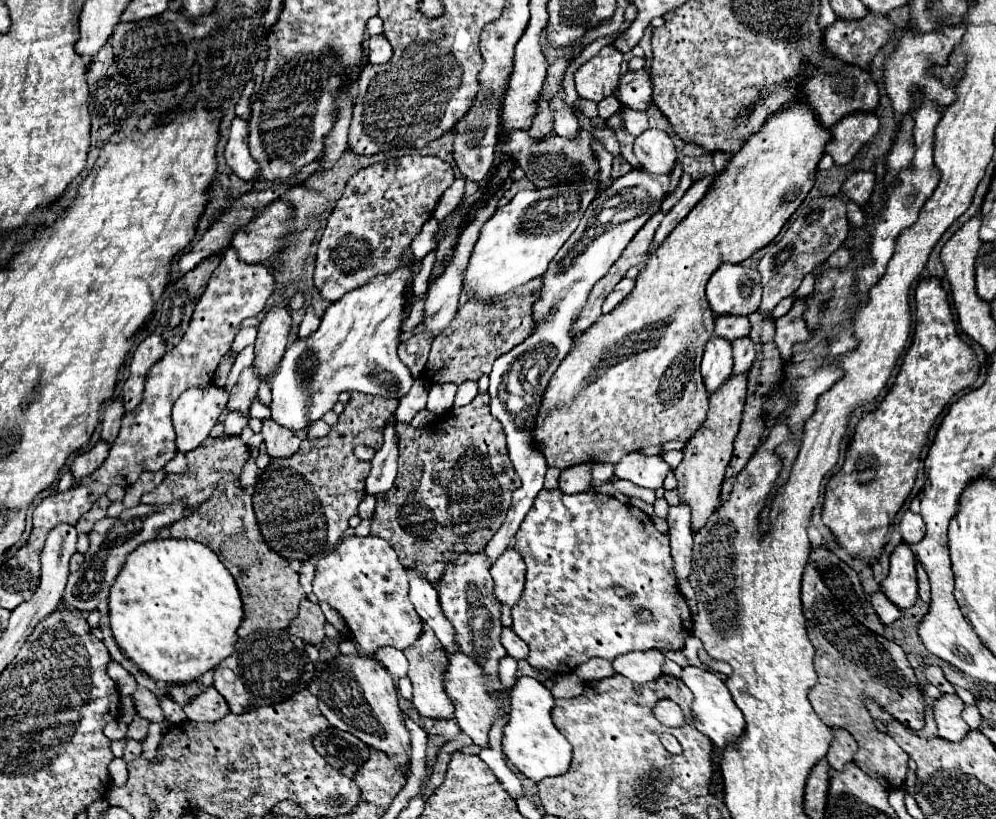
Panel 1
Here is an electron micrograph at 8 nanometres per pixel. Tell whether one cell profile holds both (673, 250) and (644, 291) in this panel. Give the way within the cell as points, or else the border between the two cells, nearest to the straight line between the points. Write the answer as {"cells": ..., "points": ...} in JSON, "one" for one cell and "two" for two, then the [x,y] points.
{"cells":"one","points":[[650,286]]}

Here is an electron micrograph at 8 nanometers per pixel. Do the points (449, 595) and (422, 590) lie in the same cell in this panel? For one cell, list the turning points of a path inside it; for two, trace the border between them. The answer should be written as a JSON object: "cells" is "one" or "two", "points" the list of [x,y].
{"cells":"two","points":[[436,586],[444,615],[447,615],[447,618],[451,620],[456,628],[461,652]]}

